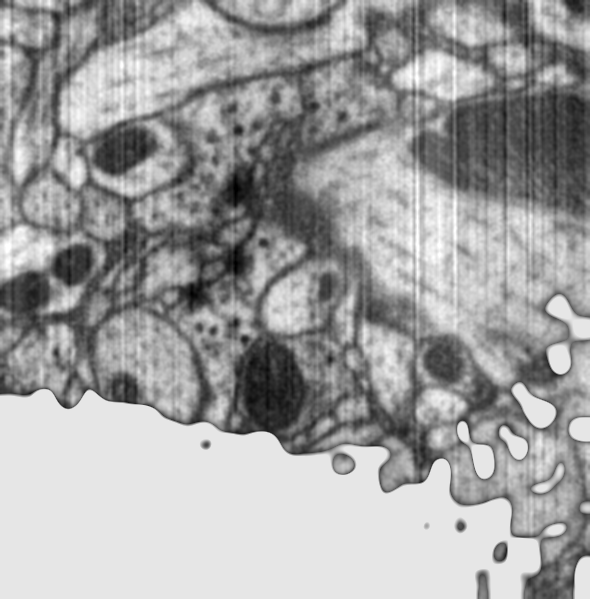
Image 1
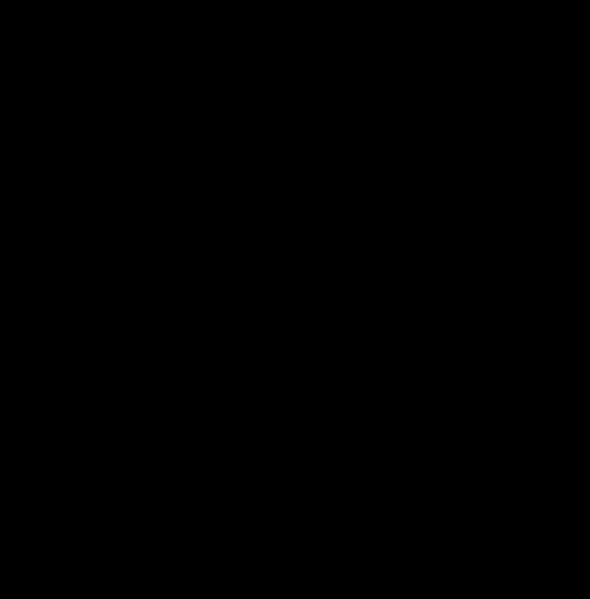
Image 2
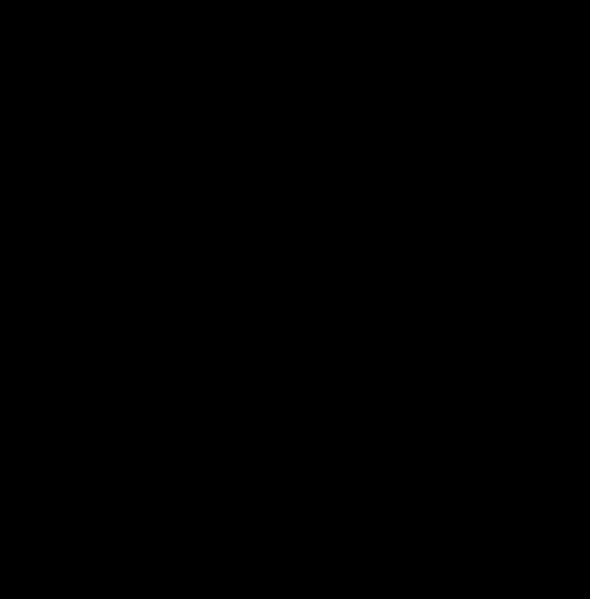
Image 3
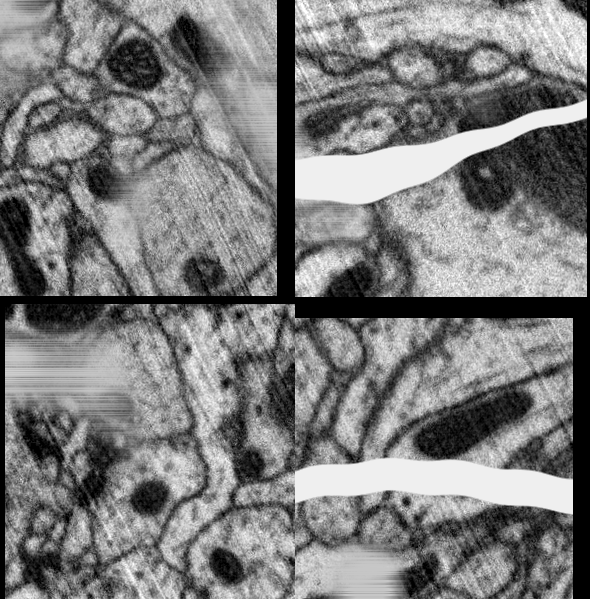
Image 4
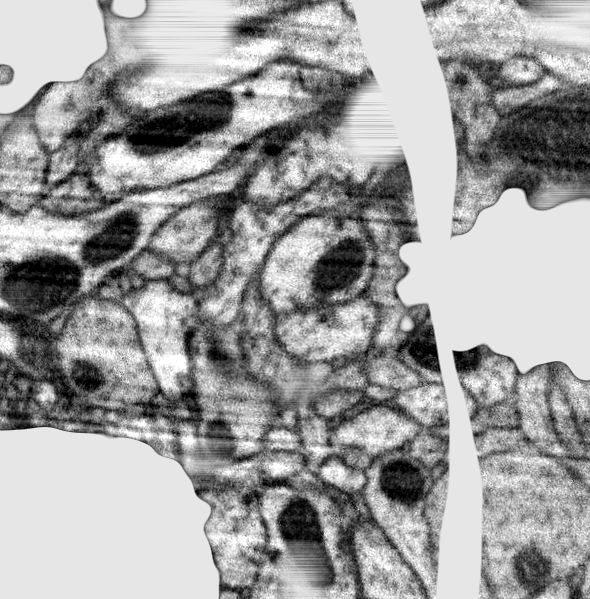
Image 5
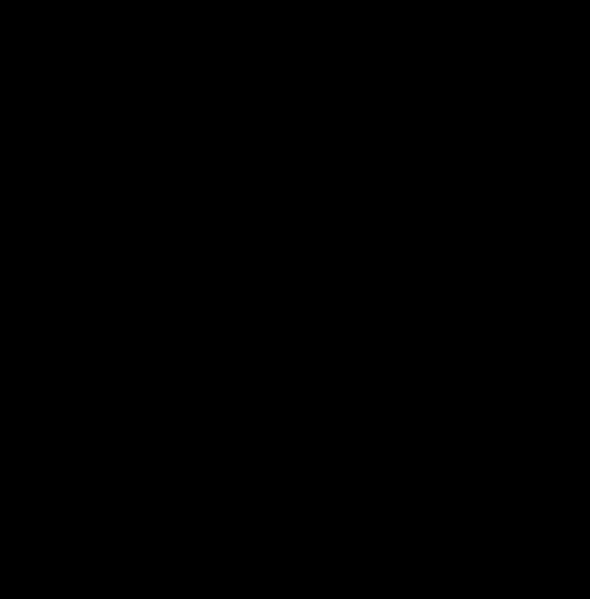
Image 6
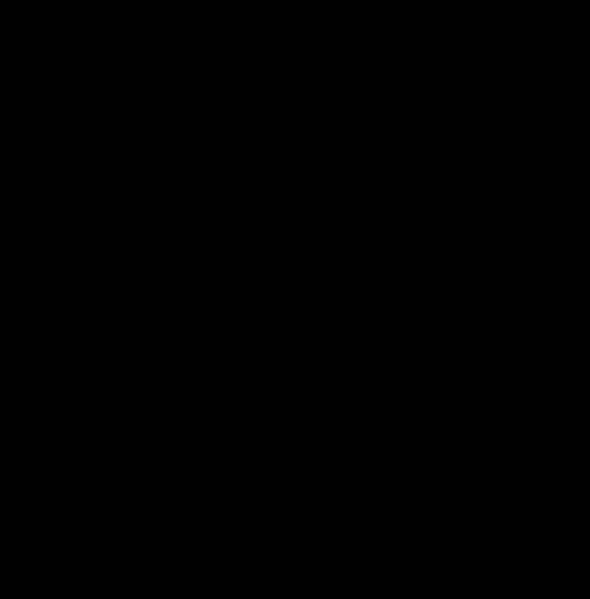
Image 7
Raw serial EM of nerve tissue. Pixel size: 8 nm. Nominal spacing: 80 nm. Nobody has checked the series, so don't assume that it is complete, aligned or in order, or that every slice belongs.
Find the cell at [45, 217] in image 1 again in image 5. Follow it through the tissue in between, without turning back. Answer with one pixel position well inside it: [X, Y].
[19, 166]

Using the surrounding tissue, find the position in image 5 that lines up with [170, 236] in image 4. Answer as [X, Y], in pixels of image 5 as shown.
[502, 530]

